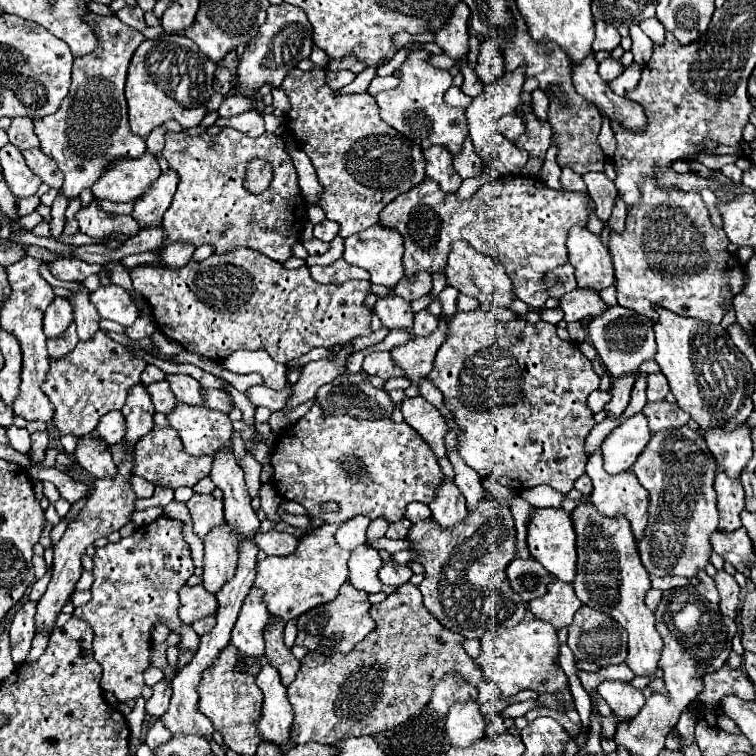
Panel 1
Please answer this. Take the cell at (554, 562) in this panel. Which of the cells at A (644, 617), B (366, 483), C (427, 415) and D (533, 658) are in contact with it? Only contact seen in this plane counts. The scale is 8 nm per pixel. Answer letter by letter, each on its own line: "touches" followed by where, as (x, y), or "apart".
A: touches (576, 547)
B: apart
C: apart
D: apart

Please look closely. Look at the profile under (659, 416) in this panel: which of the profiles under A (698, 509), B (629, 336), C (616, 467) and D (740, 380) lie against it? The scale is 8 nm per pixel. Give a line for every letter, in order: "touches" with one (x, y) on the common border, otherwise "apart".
A: touches (670, 429)
B: apart
C: touches (647, 421)
D: touches (683, 410)

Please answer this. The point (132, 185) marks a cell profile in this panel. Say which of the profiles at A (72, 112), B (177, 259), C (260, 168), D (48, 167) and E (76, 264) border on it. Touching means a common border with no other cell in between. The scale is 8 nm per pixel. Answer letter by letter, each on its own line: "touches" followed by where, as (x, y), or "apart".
A: touches (116, 161)
B: apart
C: apart
D: apart
E: apart

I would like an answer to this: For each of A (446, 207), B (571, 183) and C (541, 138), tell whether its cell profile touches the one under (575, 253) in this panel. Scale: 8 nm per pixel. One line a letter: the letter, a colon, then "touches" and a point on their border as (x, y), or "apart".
A: touches (566, 240)
B: apart
C: apart

